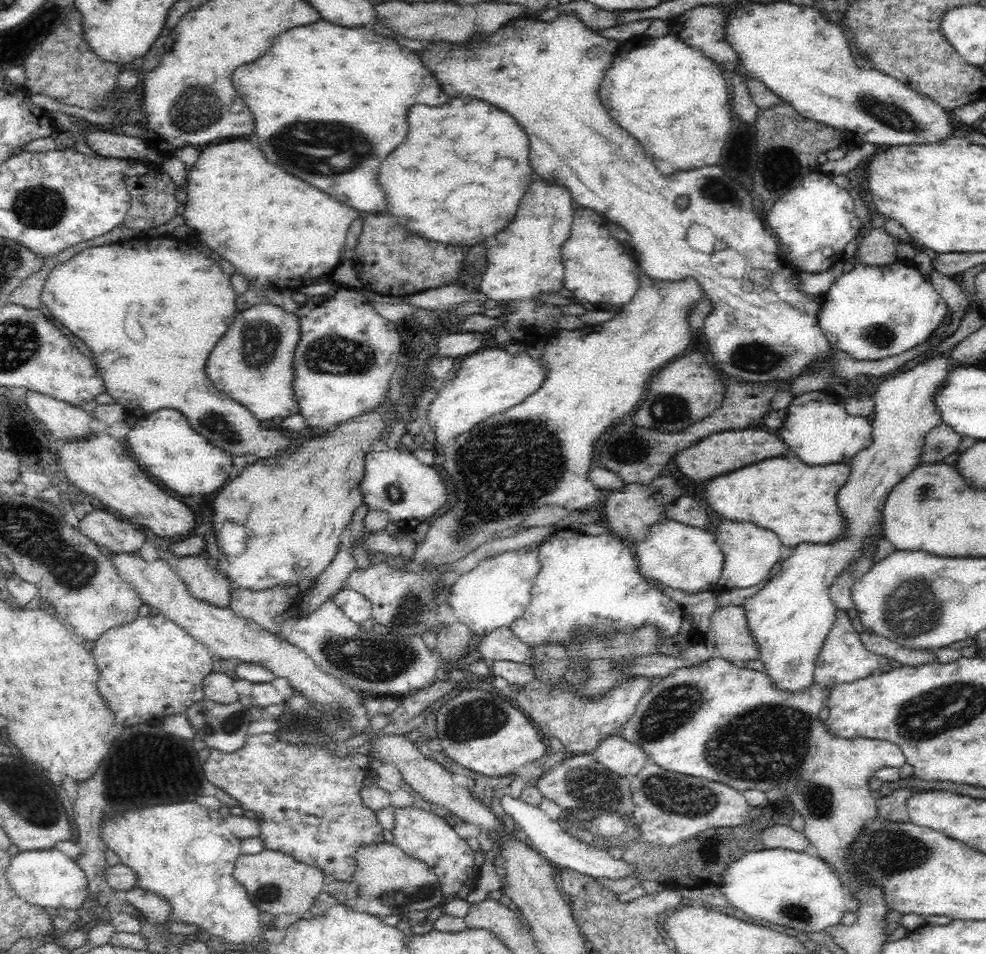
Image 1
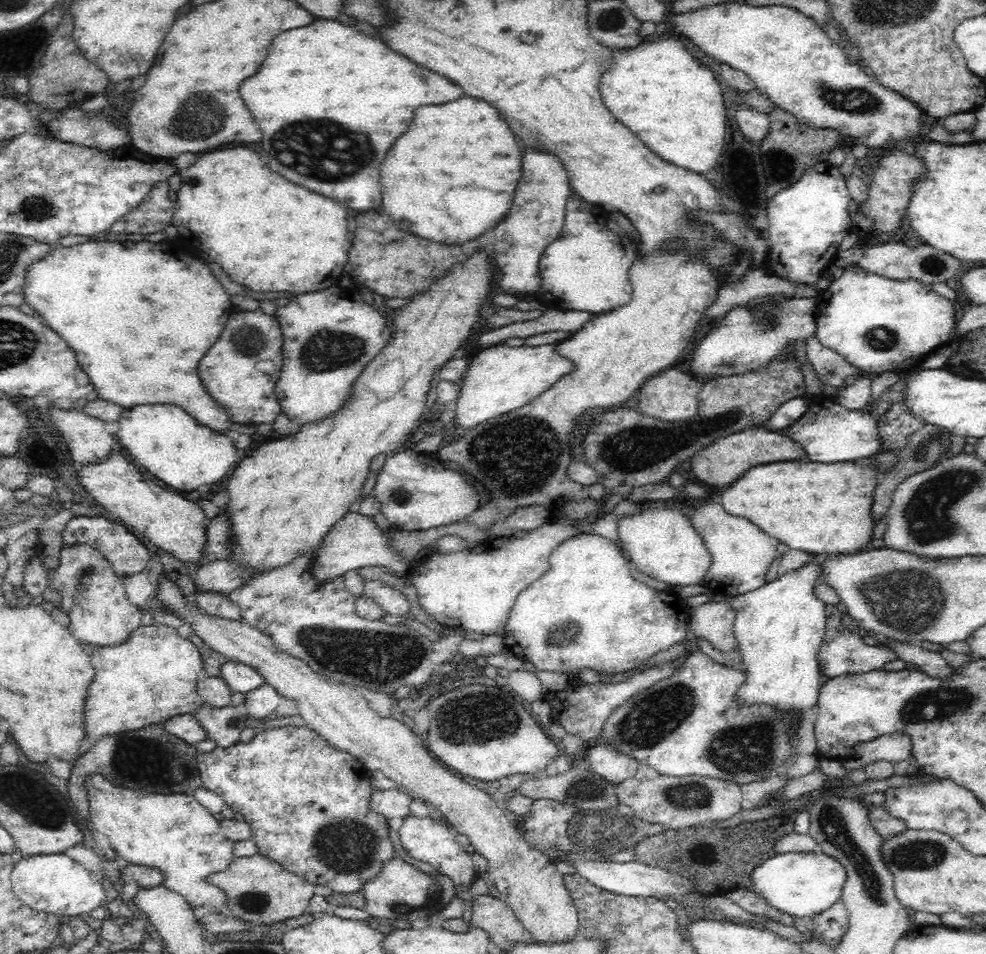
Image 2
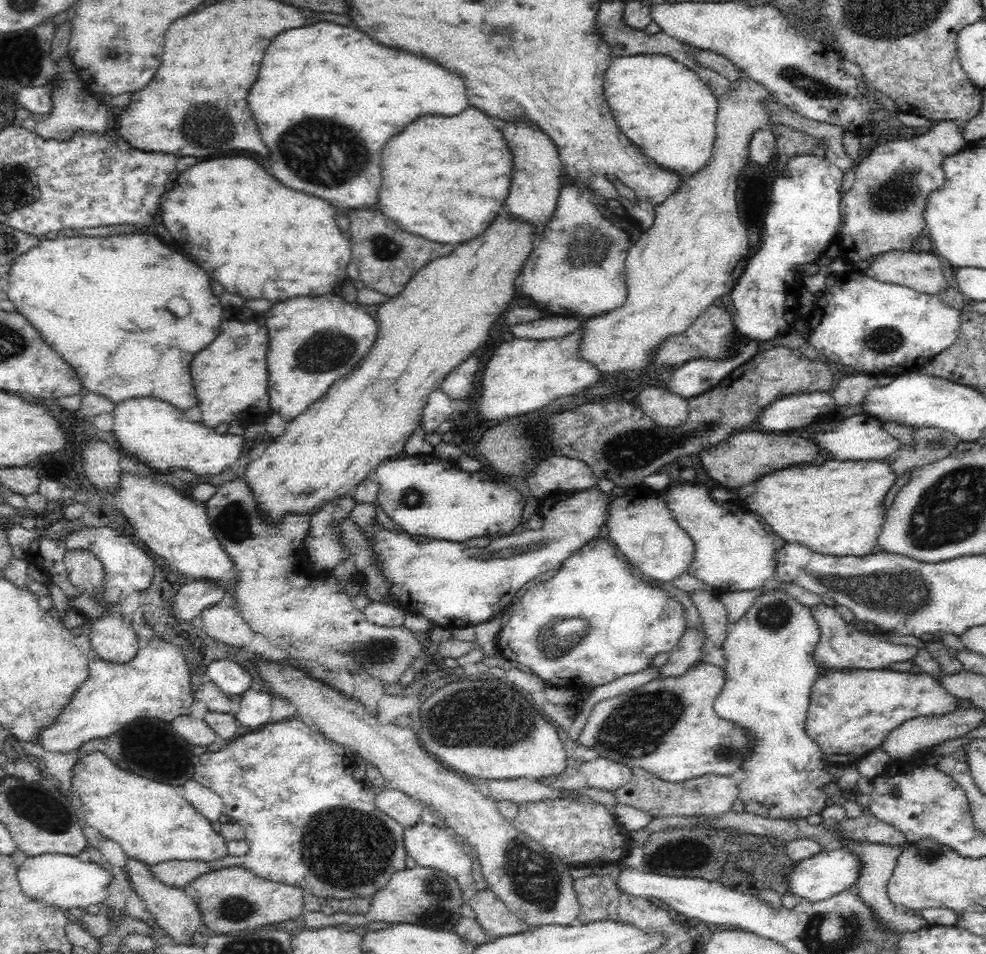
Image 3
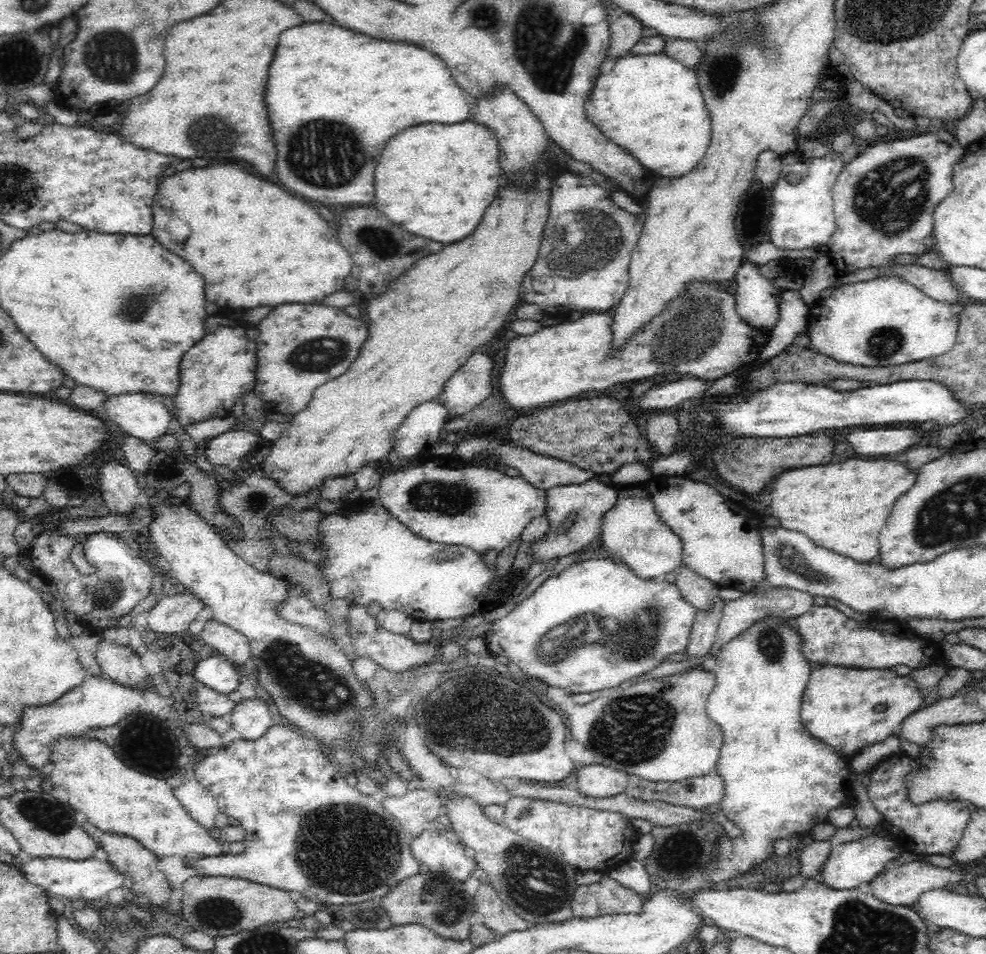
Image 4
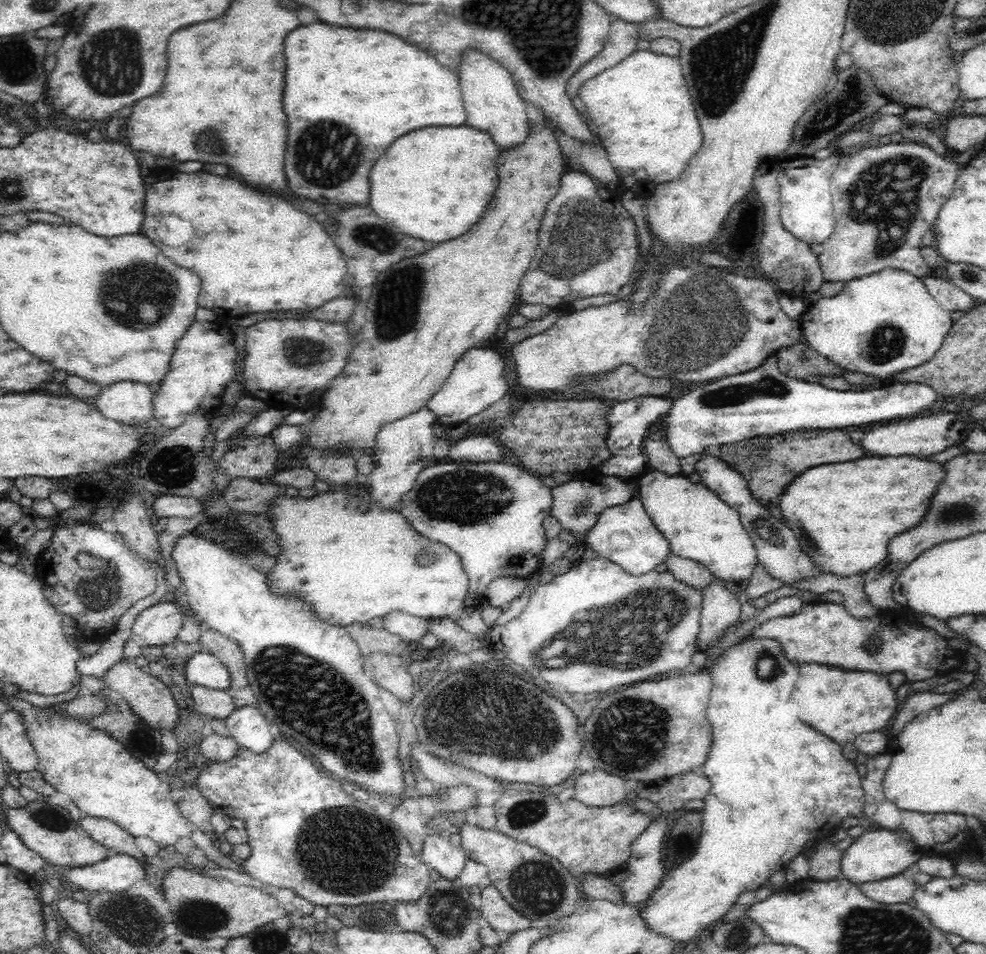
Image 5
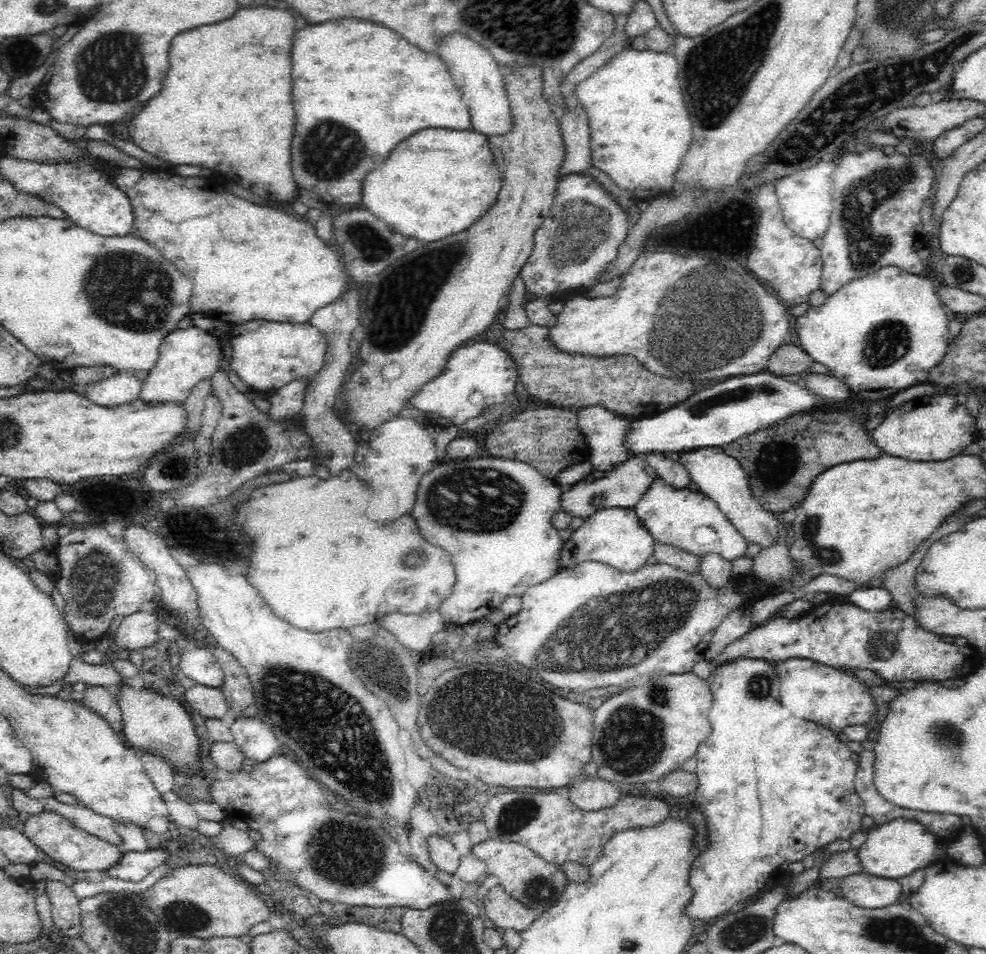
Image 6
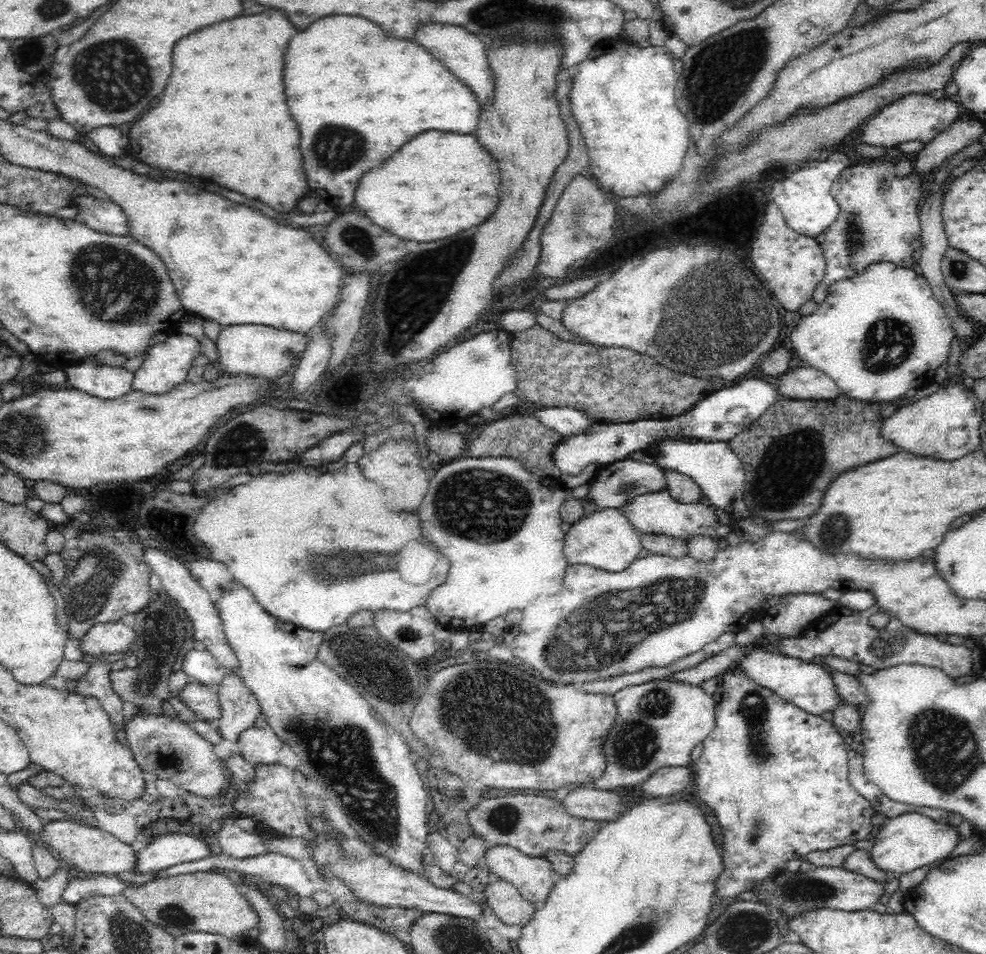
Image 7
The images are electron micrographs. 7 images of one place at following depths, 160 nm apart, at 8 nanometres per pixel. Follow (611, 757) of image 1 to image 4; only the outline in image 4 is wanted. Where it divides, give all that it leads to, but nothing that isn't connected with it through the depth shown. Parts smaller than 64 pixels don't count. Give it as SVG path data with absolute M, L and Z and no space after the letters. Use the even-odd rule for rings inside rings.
M589 764L577 769L578 790L584 797L610 798L624 793L628 774L602 764Z

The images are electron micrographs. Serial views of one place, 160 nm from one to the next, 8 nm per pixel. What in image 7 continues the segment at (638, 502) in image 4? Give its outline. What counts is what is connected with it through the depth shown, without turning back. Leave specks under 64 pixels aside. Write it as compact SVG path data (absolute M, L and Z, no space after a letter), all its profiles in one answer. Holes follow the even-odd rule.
M606 508L582 517L565 534L563 553L569 565L588 565L616 573L626 570L643 549L641 534L634 530L621 508Z

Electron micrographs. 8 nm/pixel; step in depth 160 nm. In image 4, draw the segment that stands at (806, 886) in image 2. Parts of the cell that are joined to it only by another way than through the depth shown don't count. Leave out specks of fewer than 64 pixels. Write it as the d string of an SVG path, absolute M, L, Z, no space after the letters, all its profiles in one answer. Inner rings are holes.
M870 836L854 842L847 842L831 847L830 854L815 879L827 887L833 887L834 890L850 890L858 887L862 882L875 879L879 873L884 872L890 862L901 857L902 852L903 850L893 839L888 837Z

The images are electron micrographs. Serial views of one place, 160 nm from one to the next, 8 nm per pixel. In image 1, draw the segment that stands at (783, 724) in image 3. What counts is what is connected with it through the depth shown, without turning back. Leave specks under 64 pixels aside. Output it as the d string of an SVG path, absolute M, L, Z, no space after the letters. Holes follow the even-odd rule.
M940 353L915 364L910 370L891 374L883 380L877 388L873 401L875 411L874 421L871 423L872 442L864 450L854 454L848 466L850 476L844 488L837 492L837 505L844 512L848 520L848 532L828 545L800 544L794 546L794 552L780 564L780 573L772 578L757 594L751 596L746 602L747 626L754 638L755 645L759 647L759 660L764 662L764 670L771 678L771 684L783 692L801 692L806 686L813 684L815 662L824 645L826 634L836 619L836 606L830 599L830 588L836 584L840 574L849 570L870 551L874 553L877 541L884 539L883 508L890 491L902 482L918 465L923 453L926 435L943 422L939 409L935 406L935 391L943 386L947 376L951 374L952 367L959 366L955 360Z

